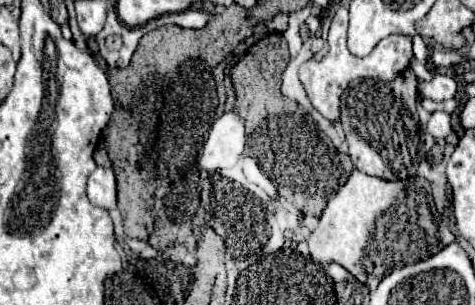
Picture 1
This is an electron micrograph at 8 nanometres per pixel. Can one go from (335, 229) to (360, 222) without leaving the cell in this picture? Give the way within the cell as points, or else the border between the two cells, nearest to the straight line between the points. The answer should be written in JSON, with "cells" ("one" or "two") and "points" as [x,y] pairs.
{"cells":"one","points":[[349,230]]}

